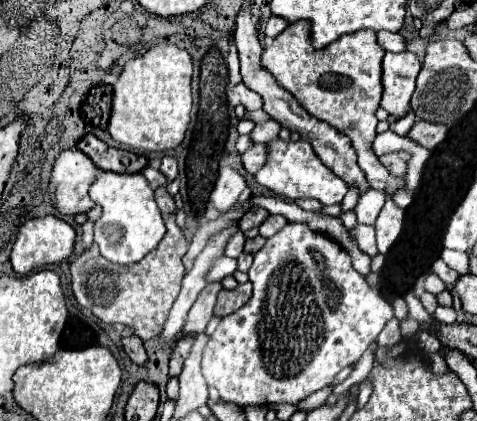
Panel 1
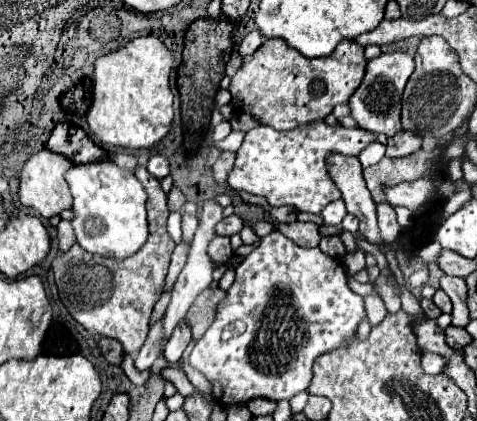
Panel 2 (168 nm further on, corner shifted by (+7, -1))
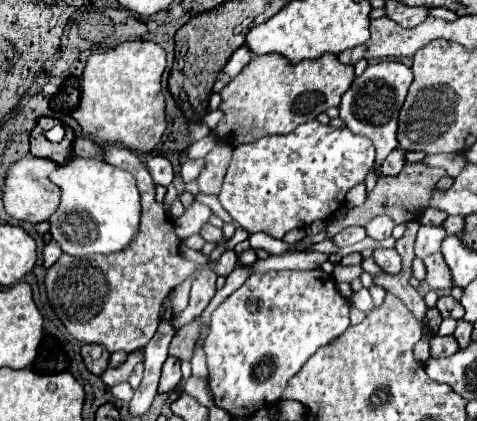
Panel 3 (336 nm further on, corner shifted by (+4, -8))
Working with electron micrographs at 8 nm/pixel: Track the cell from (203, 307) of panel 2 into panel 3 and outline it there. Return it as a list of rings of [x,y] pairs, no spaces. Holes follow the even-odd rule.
[[[194,318],[190,324],[182,326],[176,330],[176,336],[172,338],[170,344],[170,354],[180,358],[180,360],[192,360],[194,350],[196,350],[196,342],[200,336],[200,318]]]

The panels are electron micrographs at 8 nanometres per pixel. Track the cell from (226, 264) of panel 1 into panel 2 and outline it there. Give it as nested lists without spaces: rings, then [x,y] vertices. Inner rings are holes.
[[[207,199],[205,205],[203,205],[201,225],[199,225],[199,229],[197,229],[197,233],[195,233],[195,237],[193,237],[193,245],[191,245],[189,257],[187,257],[187,265],[185,265],[185,269],[181,271],[181,275],[179,275],[179,279],[177,279],[173,291],[171,291],[171,301],[169,301],[169,307],[167,307],[165,317],[163,317],[163,343],[161,343],[161,351],[163,351],[165,343],[169,341],[173,329],[177,327],[177,323],[185,317],[189,305],[191,305],[191,303],[195,301],[195,297],[197,297],[201,291],[205,291],[205,289],[209,287],[209,283],[213,281],[213,277],[211,277],[211,273],[213,273],[213,263],[211,263],[209,255],[207,255],[207,245],[209,245],[209,241],[215,237],[215,225],[223,219],[221,211],[223,211],[223,209],[221,209],[213,199]]]

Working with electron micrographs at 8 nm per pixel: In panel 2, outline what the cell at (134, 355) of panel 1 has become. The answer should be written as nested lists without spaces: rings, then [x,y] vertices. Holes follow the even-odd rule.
[[[101,337],[97,343],[99,343],[99,349],[101,349],[103,357],[105,357],[111,365],[119,365],[119,363],[121,363],[123,347],[121,347],[119,341],[115,341],[115,339],[107,339],[107,337]]]

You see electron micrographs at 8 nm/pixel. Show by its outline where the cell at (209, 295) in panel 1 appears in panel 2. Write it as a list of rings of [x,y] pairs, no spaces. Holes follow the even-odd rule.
[[[181,321],[181,323],[177,325],[177,329],[173,331],[167,347],[165,347],[165,353],[163,353],[165,359],[167,359],[171,365],[175,365],[175,363],[181,359],[181,355],[183,355],[185,347],[189,345],[189,341],[191,341],[191,331],[189,331],[189,327],[185,329],[185,323]]]

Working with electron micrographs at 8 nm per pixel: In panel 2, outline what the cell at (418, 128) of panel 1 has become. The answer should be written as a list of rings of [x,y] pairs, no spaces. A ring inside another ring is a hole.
[[[399,131],[393,137],[389,137],[385,157],[391,157],[391,159],[405,157],[405,155],[417,151],[417,149],[421,149],[421,137],[415,137],[409,131]]]

